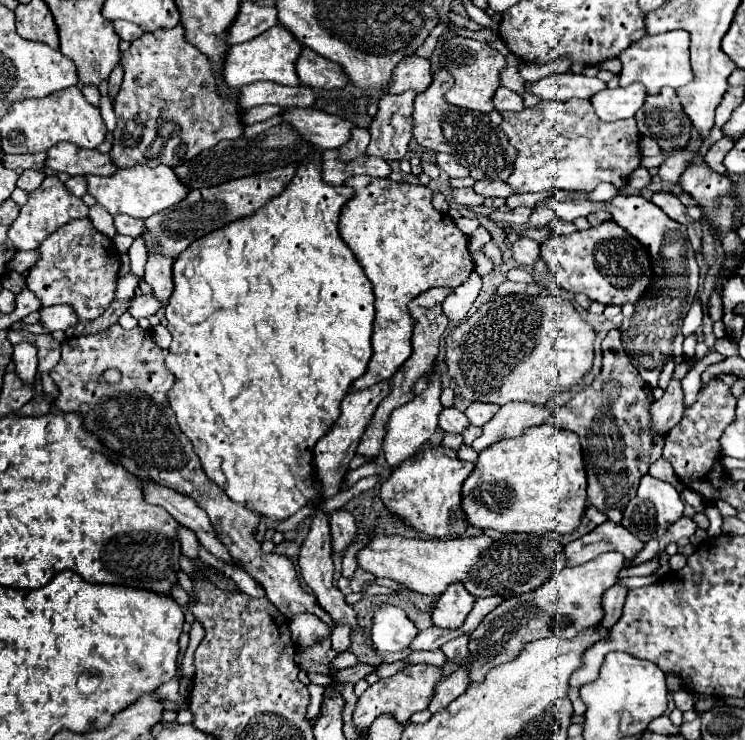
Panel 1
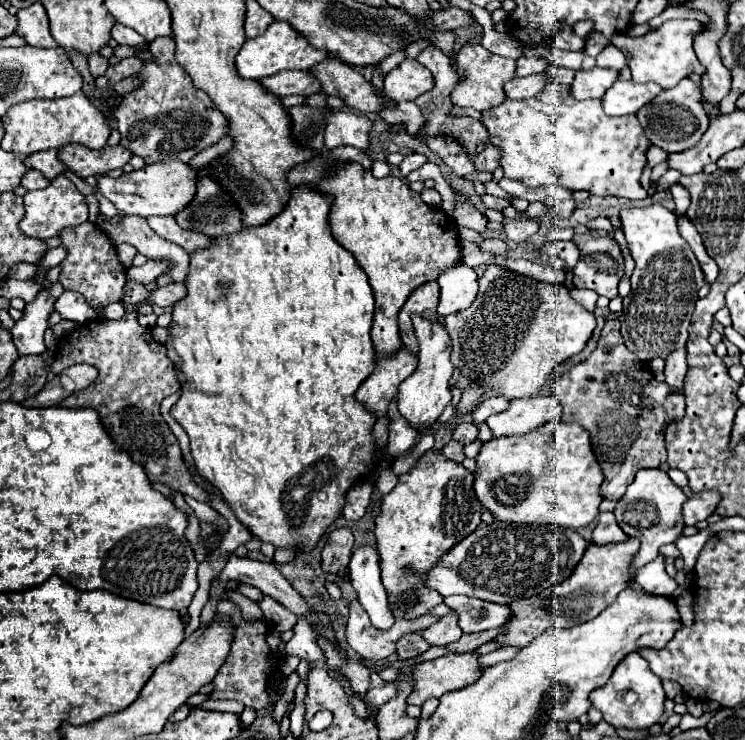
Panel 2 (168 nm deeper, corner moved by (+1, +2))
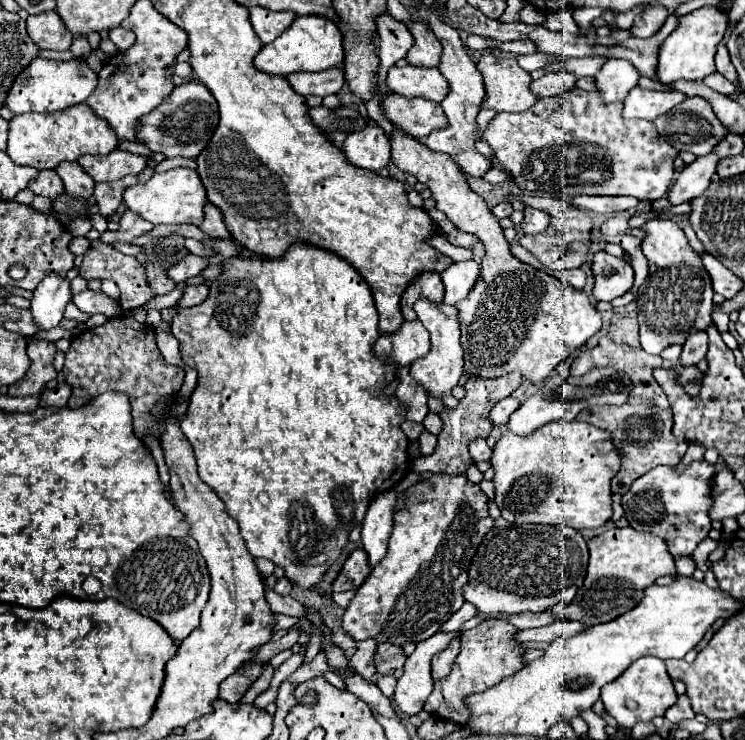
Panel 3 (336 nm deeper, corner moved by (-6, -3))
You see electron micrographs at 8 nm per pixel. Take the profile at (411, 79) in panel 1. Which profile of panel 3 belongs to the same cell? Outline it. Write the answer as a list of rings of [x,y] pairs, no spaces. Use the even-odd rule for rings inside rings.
[[[391,67],[387,73],[387,87],[405,97],[423,97],[441,103],[449,93],[447,79],[439,69],[427,67]]]

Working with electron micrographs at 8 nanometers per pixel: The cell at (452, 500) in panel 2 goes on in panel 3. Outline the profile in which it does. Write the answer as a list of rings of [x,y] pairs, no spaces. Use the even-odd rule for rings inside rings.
[[[433,475],[417,485],[413,485],[405,493],[405,507],[395,513],[395,525],[389,539],[387,555],[375,569],[369,579],[357,589],[351,599],[345,615],[341,619],[341,627],[355,641],[375,639],[377,643],[393,643],[403,647],[405,643],[419,643],[435,635],[441,625],[451,619],[455,611],[465,603],[463,585],[469,581],[467,567],[471,565],[471,557],[481,545],[487,531],[495,525],[487,511],[487,497],[473,485],[465,475]]]

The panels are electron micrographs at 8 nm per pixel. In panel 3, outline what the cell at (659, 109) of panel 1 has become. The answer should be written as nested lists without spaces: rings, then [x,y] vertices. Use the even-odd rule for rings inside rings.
[[[687,97],[681,105],[677,105],[671,113],[665,113],[663,117],[653,121],[661,137],[665,137],[677,151],[691,151],[693,155],[701,157],[711,153],[719,141],[727,135],[727,129],[721,125],[721,121],[715,117],[711,105],[703,97]]]

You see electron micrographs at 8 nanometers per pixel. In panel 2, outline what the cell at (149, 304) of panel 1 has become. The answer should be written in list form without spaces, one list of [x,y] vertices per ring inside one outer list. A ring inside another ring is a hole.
[[[166,284],[162,288],[156,288],[150,292],[148,300],[152,306],[162,306],[162,308],[168,308],[168,306],[174,306],[178,300],[182,300],[186,296],[186,288],[184,284]]]

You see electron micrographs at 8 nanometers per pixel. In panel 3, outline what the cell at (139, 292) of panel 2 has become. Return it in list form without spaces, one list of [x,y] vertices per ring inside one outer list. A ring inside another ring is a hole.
[[[179,233],[159,237],[143,247],[143,253],[147,255],[147,281],[155,295],[165,295],[171,289],[175,289],[175,283],[167,277],[169,265],[175,265],[175,261],[181,261],[189,255],[185,247],[185,237]]]

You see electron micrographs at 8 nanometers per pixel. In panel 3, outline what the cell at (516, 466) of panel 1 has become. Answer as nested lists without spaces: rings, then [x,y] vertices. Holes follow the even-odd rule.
[[[551,421],[527,437],[507,431],[499,437],[493,449],[491,465],[495,469],[495,503],[501,509],[501,517],[509,523],[555,523],[581,531],[601,527],[613,515],[611,479],[621,469],[621,455],[611,441],[611,435],[589,423]]]

